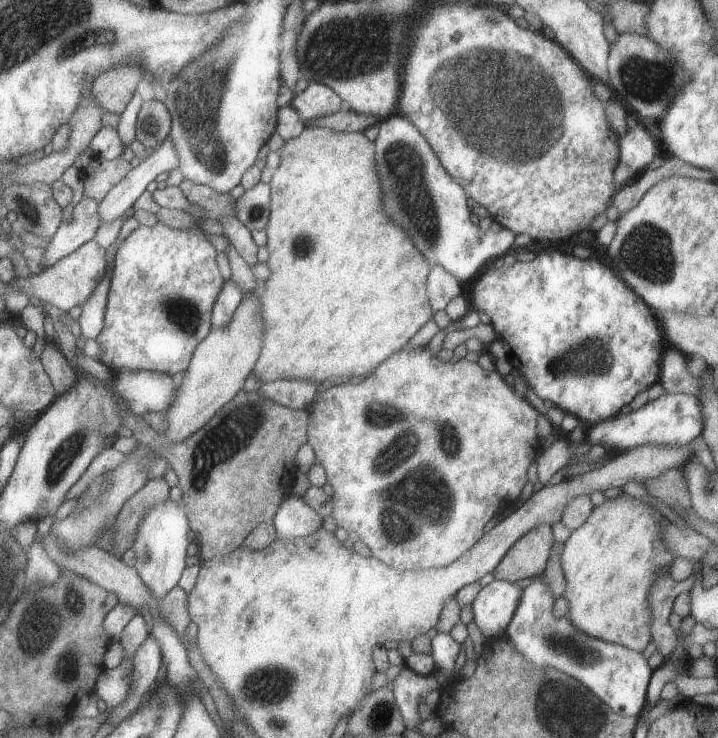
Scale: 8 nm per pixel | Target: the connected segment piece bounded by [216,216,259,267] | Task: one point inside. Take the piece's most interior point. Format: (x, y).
(240, 237)

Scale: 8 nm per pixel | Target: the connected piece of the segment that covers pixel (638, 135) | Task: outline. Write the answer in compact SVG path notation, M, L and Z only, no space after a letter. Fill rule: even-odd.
M637 124L630 132L619 138L619 163L633 171L646 168L660 154L660 144L650 132Z

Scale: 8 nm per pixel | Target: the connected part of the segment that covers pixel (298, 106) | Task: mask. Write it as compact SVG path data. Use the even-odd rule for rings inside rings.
M311 80L308 88L302 94L296 94L290 104L304 122L318 116L335 114L346 108L332 88Z

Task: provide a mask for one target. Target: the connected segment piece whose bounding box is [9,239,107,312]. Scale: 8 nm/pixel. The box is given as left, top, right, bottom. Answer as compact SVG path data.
M93 239L69 256L58 260L52 267L44 268L40 274L33 274L28 278L15 277L9 286L19 289L22 293L26 292L28 297L53 305L62 312L69 312L76 306L82 307L86 304L100 280L104 278L106 270L106 249L101 248Z

